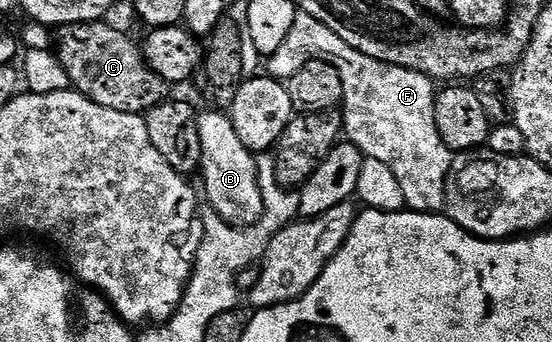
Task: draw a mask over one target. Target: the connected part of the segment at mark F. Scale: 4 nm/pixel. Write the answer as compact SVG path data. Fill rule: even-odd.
M325 22L302 23L294 28L287 42L275 50L275 54L268 57L268 75L275 80L287 82L307 61L321 57L332 61L343 78L343 132L347 140L356 145L370 160L384 162L391 166L395 178L399 178L399 184L403 186L405 203L415 212L440 213L447 204L447 185L451 180L451 169L453 167L454 153L449 151L437 125L435 116L435 102L437 92L435 84L430 77L416 68L401 68L398 64L385 64L382 60L373 64L375 57L365 60L369 54L363 50L360 56L357 53L362 50L357 44L348 44L337 31Z

